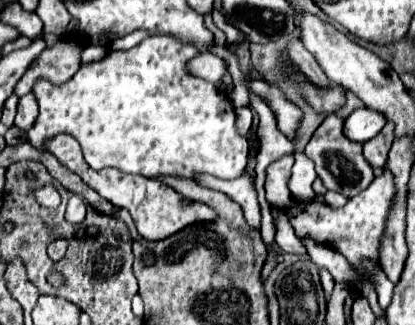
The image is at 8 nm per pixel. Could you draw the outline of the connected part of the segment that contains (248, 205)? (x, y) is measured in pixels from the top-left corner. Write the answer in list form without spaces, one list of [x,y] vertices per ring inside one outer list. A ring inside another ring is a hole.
[[[244,172],[240,178],[234,180],[218,180],[214,176],[208,174],[200,174],[198,180],[202,186],[212,188],[212,190],[220,190],[224,194],[228,194],[232,200],[236,200],[242,210],[244,210],[244,218],[246,222],[260,230],[260,204],[258,204],[258,192],[256,192],[256,182],[254,176],[250,172]]]

